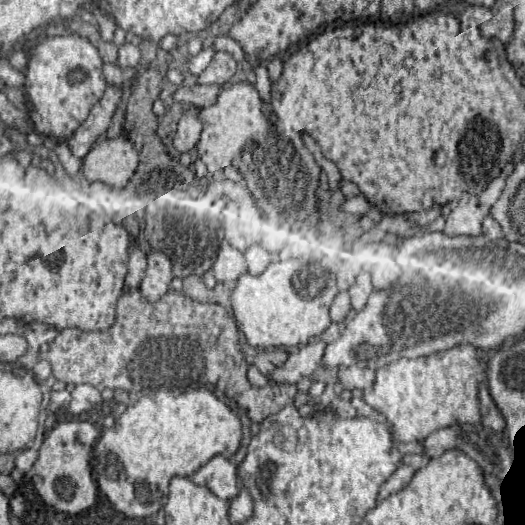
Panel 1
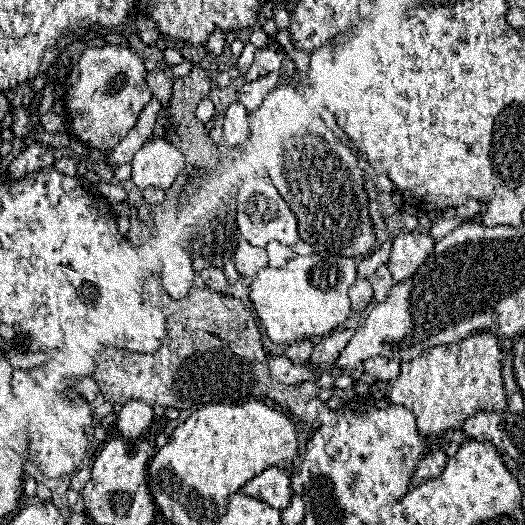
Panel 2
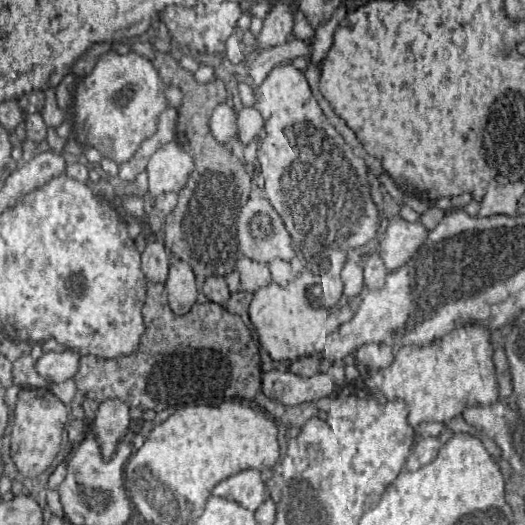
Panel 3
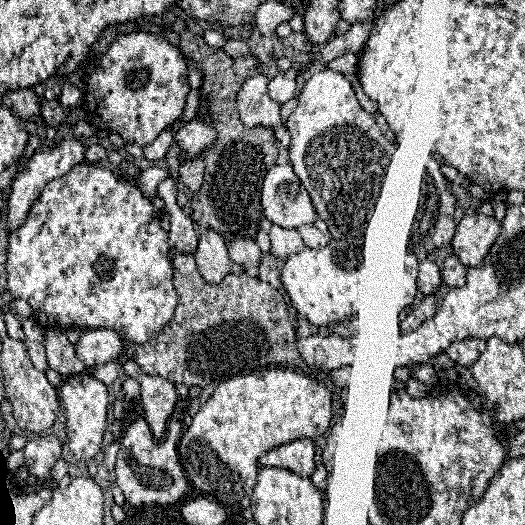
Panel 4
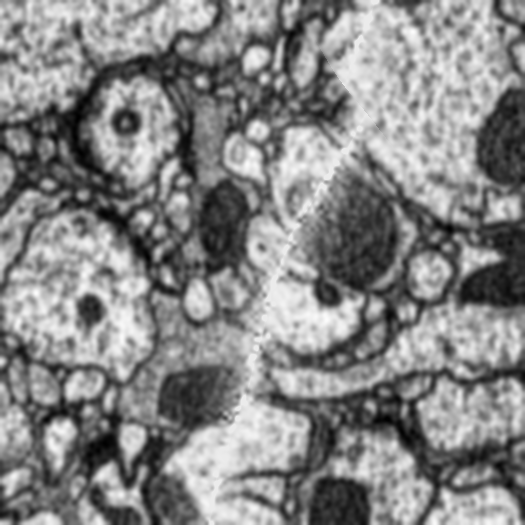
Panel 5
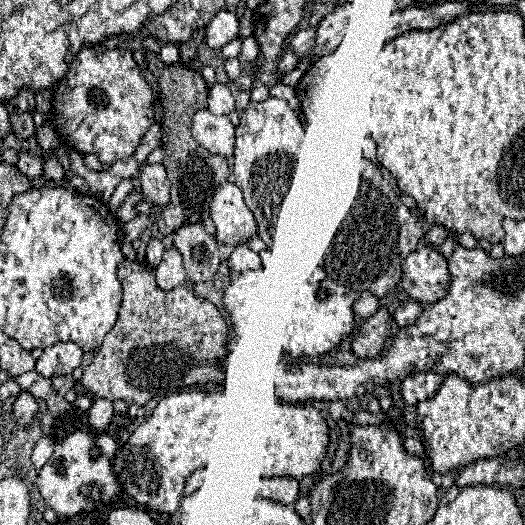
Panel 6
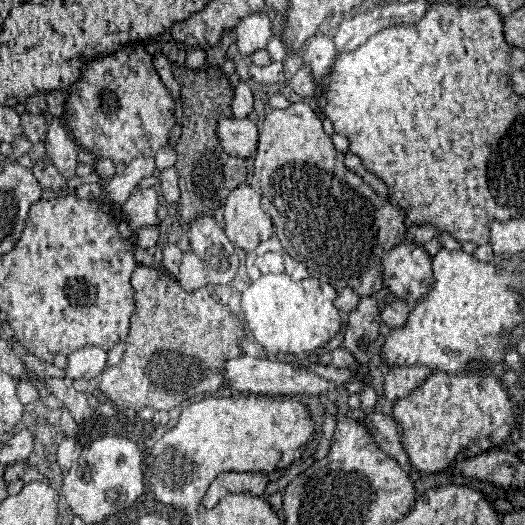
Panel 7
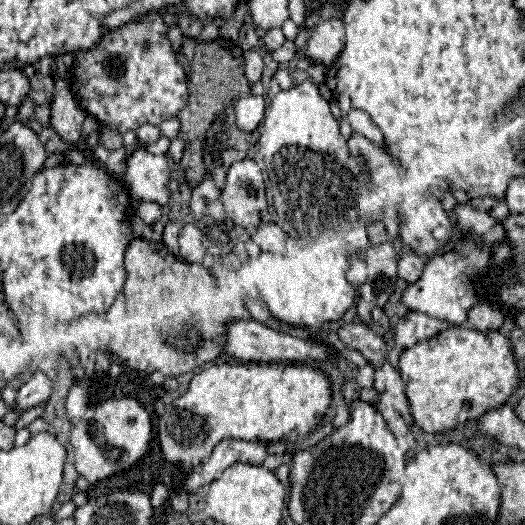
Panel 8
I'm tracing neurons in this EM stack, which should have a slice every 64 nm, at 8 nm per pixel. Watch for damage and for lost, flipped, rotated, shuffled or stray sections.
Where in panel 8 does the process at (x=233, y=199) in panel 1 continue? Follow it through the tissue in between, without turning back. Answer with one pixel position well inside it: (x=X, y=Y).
(x=245, y=197)

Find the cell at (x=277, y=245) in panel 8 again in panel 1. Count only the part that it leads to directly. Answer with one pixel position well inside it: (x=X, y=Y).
(x=229, y=266)

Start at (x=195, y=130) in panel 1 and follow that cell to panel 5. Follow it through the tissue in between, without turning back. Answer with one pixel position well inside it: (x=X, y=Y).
(x=258, y=130)

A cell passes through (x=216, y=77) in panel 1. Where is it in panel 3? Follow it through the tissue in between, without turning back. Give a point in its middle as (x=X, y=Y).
(x=278, y=28)

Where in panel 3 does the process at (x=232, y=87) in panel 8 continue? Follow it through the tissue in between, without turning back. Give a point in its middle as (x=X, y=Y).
(x=203, y=231)

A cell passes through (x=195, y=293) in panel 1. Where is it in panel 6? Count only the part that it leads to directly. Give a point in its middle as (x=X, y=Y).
(x=202, y=255)

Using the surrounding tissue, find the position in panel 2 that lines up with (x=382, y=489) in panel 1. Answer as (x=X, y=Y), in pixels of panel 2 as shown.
(x=412, y=478)

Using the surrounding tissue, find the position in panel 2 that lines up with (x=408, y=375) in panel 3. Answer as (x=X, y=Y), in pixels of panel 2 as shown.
(x=416, y=387)

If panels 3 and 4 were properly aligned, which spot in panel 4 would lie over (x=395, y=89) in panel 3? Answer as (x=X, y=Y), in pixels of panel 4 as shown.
(x=457, y=84)

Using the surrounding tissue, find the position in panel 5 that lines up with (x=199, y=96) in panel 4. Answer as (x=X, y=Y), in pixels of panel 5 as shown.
(x=187, y=139)

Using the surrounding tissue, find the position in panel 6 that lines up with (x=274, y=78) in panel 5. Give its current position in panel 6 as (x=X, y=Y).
(x=239, y=50)

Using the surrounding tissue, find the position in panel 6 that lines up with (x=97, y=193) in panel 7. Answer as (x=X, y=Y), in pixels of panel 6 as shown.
(x=83, y=190)

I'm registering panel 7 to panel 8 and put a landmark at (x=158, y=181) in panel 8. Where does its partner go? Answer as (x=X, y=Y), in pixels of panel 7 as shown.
(x=155, y=211)

